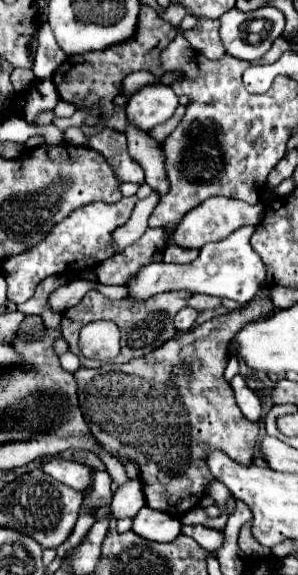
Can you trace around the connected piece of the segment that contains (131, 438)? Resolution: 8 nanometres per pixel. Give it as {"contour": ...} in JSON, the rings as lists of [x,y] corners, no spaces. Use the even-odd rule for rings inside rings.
{"contour":[[[257,296],[249,302],[247,308],[233,310],[225,316],[217,316],[205,324],[199,324],[193,330],[171,338],[143,358],[135,358],[127,364],[105,364],[101,368],[81,366],[75,372],[79,384],[79,406],[91,434],[119,462],[137,462],[141,470],[143,492],[145,498],[149,498],[149,506],[153,510],[161,510],[173,514],[175,518],[181,518],[183,514],[187,514],[187,510],[199,506],[201,498],[207,494],[209,484],[215,480],[213,474],[209,474],[209,466],[205,466],[205,454],[209,454],[209,450],[221,450],[241,464],[253,462],[253,452],[259,440],[259,424],[249,422],[241,414],[239,406],[235,404],[233,388],[223,378],[223,370],[229,356],[227,344],[233,334],[241,330],[241,326],[271,310],[271,300]],[[181,362],[189,362],[193,378],[177,378],[177,374],[173,374],[173,366],[179,366]]]}

